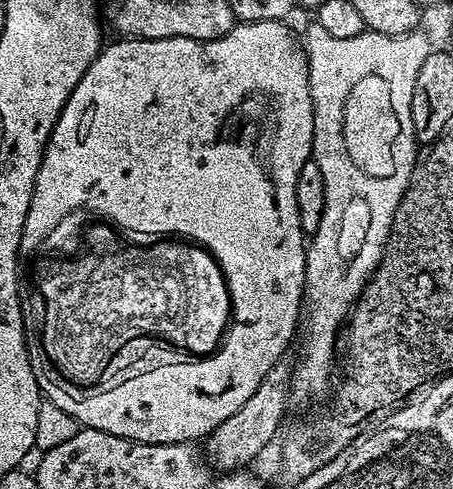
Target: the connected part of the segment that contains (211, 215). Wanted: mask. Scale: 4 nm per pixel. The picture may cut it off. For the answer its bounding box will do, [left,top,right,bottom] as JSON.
[22,21,314,444]

